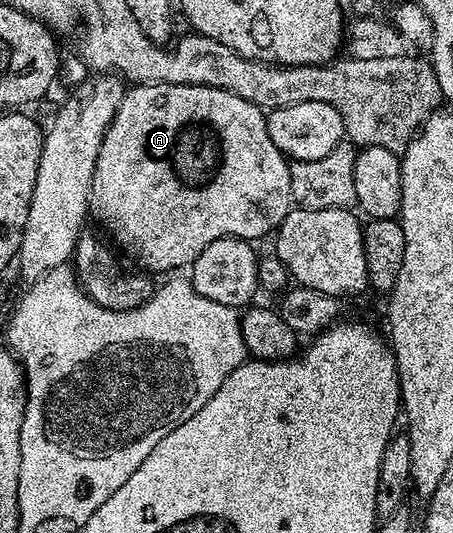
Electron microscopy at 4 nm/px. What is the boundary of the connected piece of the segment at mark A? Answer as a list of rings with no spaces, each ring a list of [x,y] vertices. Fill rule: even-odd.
[[[140,83],[126,88],[121,105],[115,111],[113,121],[101,141],[101,151],[97,153],[89,211],[93,219],[96,219],[111,234],[110,242],[120,252],[123,250],[129,258],[136,259],[144,267],[140,267],[144,272],[171,271],[167,273],[175,273],[178,272],[175,271],[178,267],[190,268],[201,253],[201,249],[205,249],[205,245],[213,245],[213,241],[224,237],[250,237],[255,240],[262,235],[270,236],[283,224],[285,217],[292,210],[291,163],[287,156],[282,155],[277,149],[277,145],[273,145],[269,137],[264,108],[245,101],[245,97],[237,97],[237,93],[229,93],[225,89],[213,89],[205,85]]]

